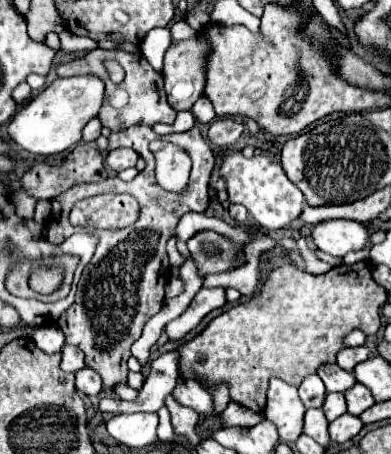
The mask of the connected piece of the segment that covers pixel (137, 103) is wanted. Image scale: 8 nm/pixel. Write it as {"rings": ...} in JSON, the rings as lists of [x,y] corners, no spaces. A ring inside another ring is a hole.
{"rings":[[[96,48],[96,50],[88,52],[80,60],[58,66],[58,76],[74,76],[74,74],[94,74],[94,76],[104,80],[106,94],[104,94],[104,102],[102,102],[102,110],[98,112],[98,118],[100,118],[102,126],[110,128],[112,132],[126,130],[126,128],[136,126],[136,124],[156,124],[156,122],[172,124],[174,118],[176,118],[176,110],[170,108],[170,104],[166,102],[162,74],[156,72],[140,52],[132,54],[132,52],[126,52],[122,48],[112,48],[112,50]],[[104,60],[116,60],[116,62],[122,64],[122,68],[126,72],[126,78],[124,78],[122,84],[116,86],[116,84],[110,82],[108,72],[106,72],[106,68],[102,64]]]}

